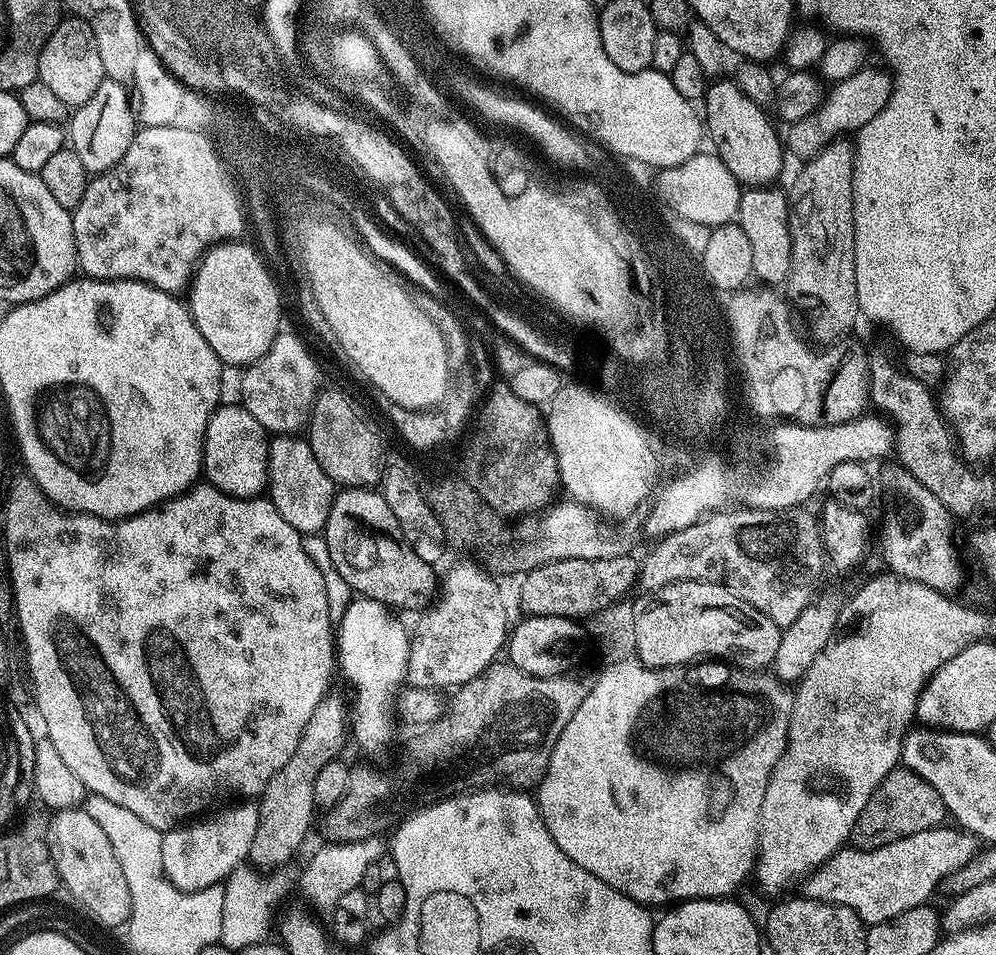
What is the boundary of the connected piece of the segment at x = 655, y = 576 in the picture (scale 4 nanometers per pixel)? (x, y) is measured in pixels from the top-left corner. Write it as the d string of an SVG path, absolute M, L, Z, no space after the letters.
M807 507L787 508L784 512L754 512L751 508L742 508L739 510L721 510L711 513L699 520L696 524L686 526L686 530L678 530L672 532L668 536L659 537L655 541L656 544L652 548L652 553L648 557L643 558L639 565L639 583L644 586L670 586L678 582L710 582L711 584L721 584L724 588L729 588L734 595L742 598L742 602L746 602L750 606L754 606L754 610L758 610L762 614L766 614L766 618L770 618L780 629L788 628L794 618L798 618L798 614L802 614L802 610L806 610L806 606L818 595L818 589L821 587L820 579L824 576L824 568L826 569L826 557L824 554L824 543L820 537L820 525L817 517L808 513Z

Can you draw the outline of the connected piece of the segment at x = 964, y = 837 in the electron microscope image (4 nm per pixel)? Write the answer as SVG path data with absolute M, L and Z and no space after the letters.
M943 824L936 828L931 828L930 830L924 830L921 833L914 834L913 836L898 838L898 842L890 842L881 848L857 848L855 846L845 846L841 848L839 852L835 852L835 854L829 858L829 860L827 860L822 867L816 869L811 876L807 877L806 883L803 885L803 888L805 887L803 895L810 900L821 900L827 904L841 904L842 906L846 906L850 910L854 910L857 914L859 914L861 920L863 920L865 925L868 926L881 924L890 918L898 918L898 914L902 914L906 910L914 910L922 904L927 905L931 901L929 899L935 892L936 888L938 890L943 885L943 880L945 880L950 874L956 872L956 870L962 869L966 866L972 857L976 856L980 850L980 842L978 838L959 827L948 827L949 825Z

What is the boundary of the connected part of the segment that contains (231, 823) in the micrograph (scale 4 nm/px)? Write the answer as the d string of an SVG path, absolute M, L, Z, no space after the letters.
M252 802L237 804L240 804L237 808L228 808L217 816L205 815L195 822L169 828L164 833L162 866L170 882L174 882L174 886L187 892L206 890L210 886L226 881L236 868L248 860L250 842L254 842L254 834L258 830L260 810Z

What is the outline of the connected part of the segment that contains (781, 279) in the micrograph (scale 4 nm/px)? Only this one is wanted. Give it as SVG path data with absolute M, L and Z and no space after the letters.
M776 186L745 187L740 194L735 223L739 224L740 229L746 233L746 239L750 241L753 277L764 286L783 285L790 274L792 257L787 195L783 191L780 193Z

